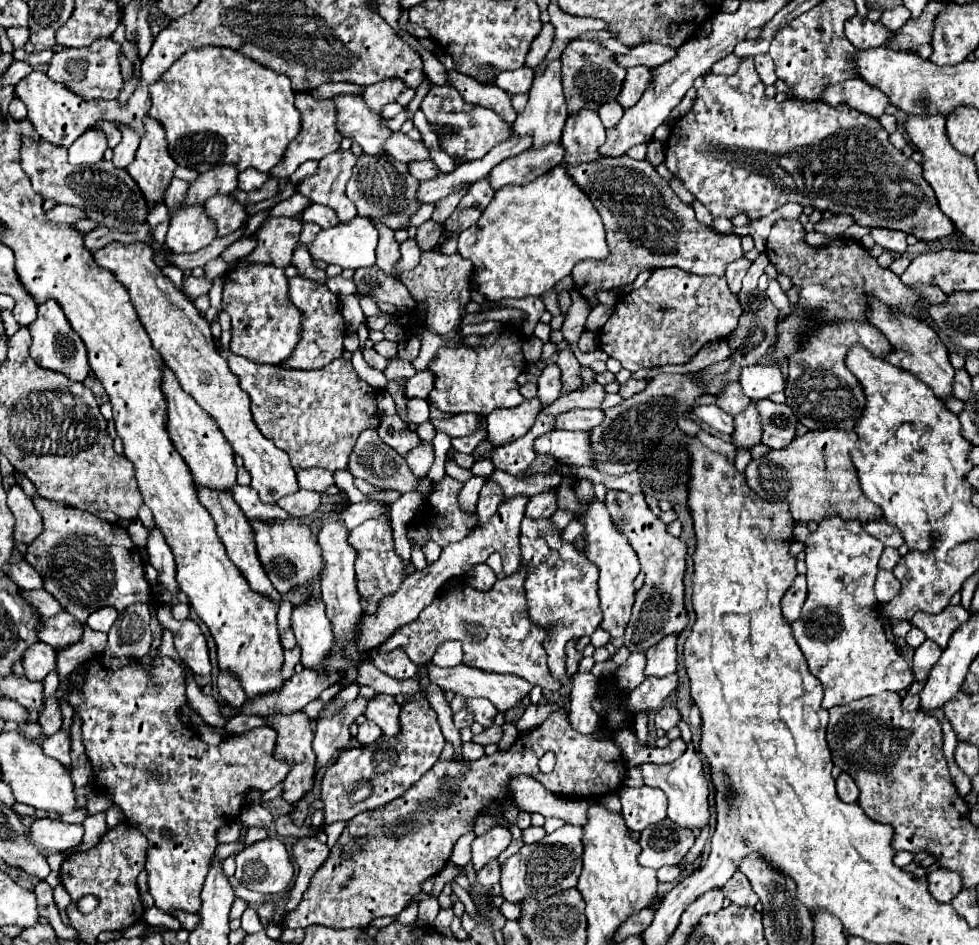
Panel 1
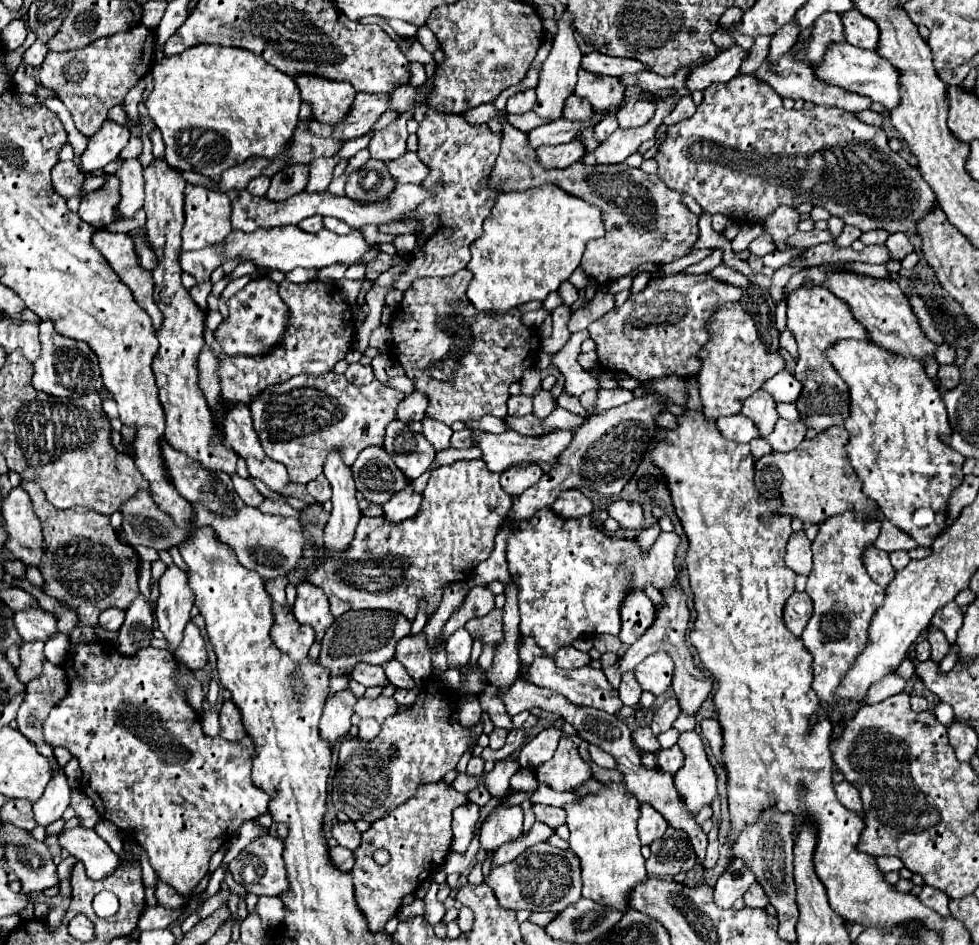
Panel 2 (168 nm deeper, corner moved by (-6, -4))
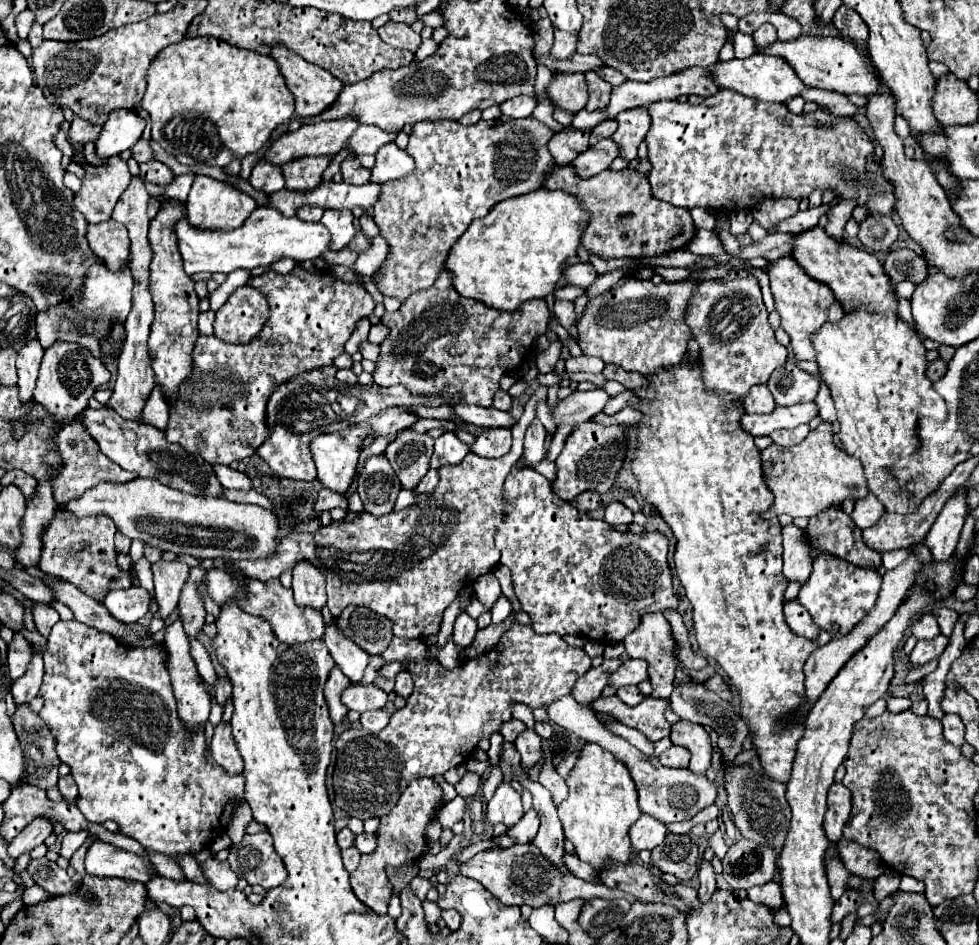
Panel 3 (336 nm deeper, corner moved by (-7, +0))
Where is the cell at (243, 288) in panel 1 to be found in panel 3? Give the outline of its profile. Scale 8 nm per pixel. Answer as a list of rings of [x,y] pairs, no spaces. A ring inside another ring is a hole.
[[[252,286],[236,288],[216,312],[214,336],[228,344],[248,344],[264,328],[268,312],[268,300],[260,290]]]

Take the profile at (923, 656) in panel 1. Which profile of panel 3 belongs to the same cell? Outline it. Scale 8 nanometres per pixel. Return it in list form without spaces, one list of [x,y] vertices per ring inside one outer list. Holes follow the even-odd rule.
[[[926,612],[922,614],[914,624],[912,624],[912,634],[918,638],[918,640],[932,640],[940,634],[940,628],[938,628],[938,622],[934,618],[934,614]]]

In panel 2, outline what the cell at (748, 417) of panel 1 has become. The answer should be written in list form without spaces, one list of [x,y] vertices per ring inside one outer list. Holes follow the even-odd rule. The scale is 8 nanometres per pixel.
[[[759,390],[759,392],[755,392],[755,396],[747,398],[743,402],[741,414],[751,418],[757,424],[757,428],[761,430],[761,438],[767,438],[773,432],[773,426],[779,418],[775,400],[765,390]]]

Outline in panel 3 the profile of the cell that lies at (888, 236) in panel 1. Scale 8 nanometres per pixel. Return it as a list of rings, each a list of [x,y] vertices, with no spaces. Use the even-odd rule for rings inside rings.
[[[898,248],[888,252],[884,268],[894,282],[912,280],[914,284],[918,284],[926,278],[926,260],[910,248]]]

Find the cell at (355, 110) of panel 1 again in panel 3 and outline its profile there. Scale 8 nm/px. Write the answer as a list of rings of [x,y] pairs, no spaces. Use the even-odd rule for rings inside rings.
[[[276,44],[272,48],[272,58],[280,64],[280,72],[286,78],[286,86],[290,88],[290,92],[296,98],[296,116],[300,118],[312,118],[312,116],[320,116],[324,114],[338,98],[338,94],[342,92],[344,84],[340,84],[340,80],[336,80],[332,74],[328,74],[324,68],[306,62],[302,56],[290,52],[284,48],[284,44]]]

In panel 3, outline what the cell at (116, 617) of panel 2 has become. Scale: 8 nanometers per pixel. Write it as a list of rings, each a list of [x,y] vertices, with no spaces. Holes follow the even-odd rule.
[[[132,586],[128,590],[112,590],[104,598],[104,606],[116,620],[128,624],[140,620],[148,612],[150,592],[142,586]]]

